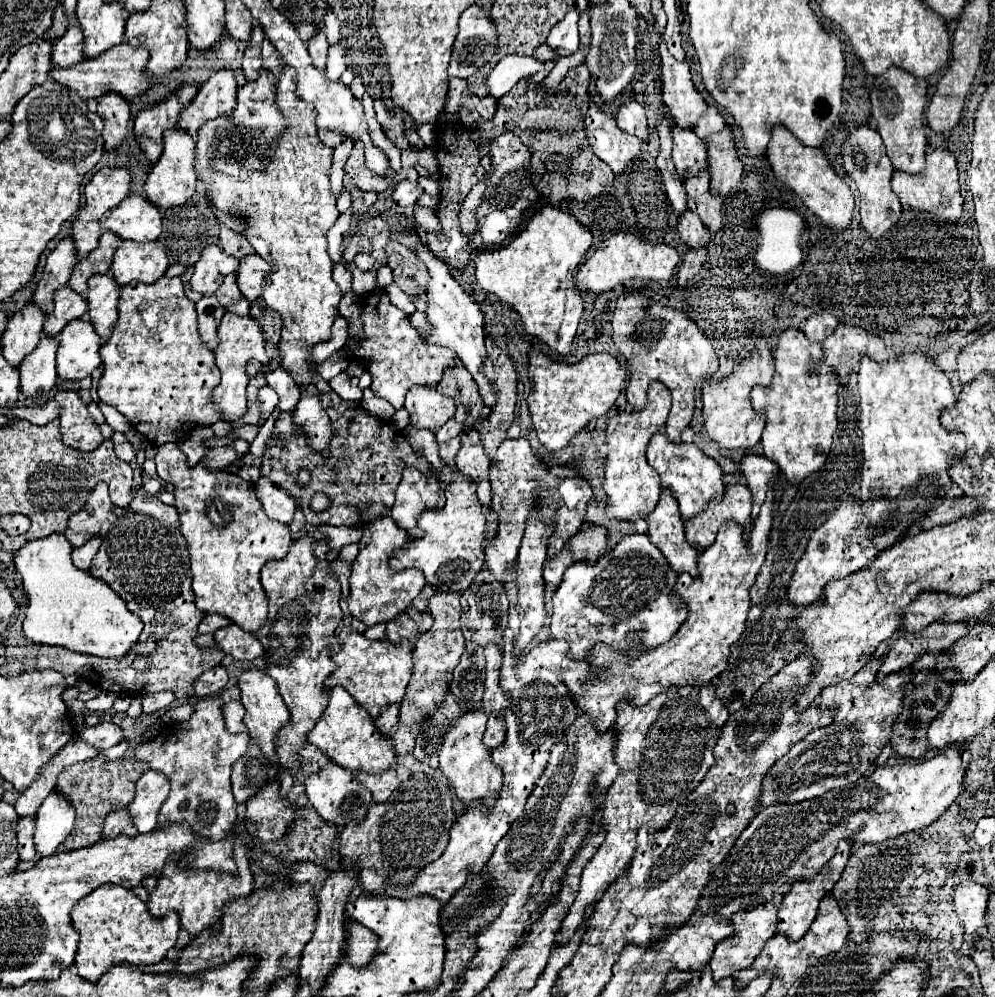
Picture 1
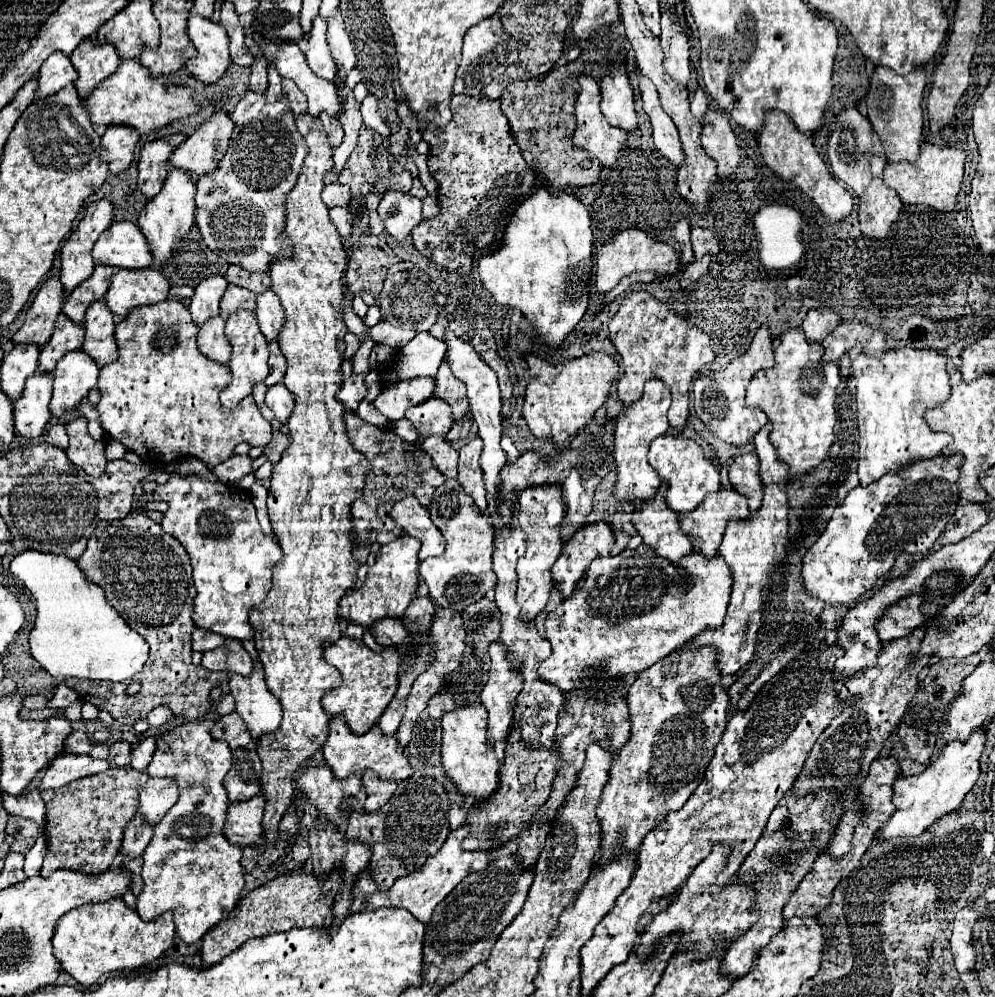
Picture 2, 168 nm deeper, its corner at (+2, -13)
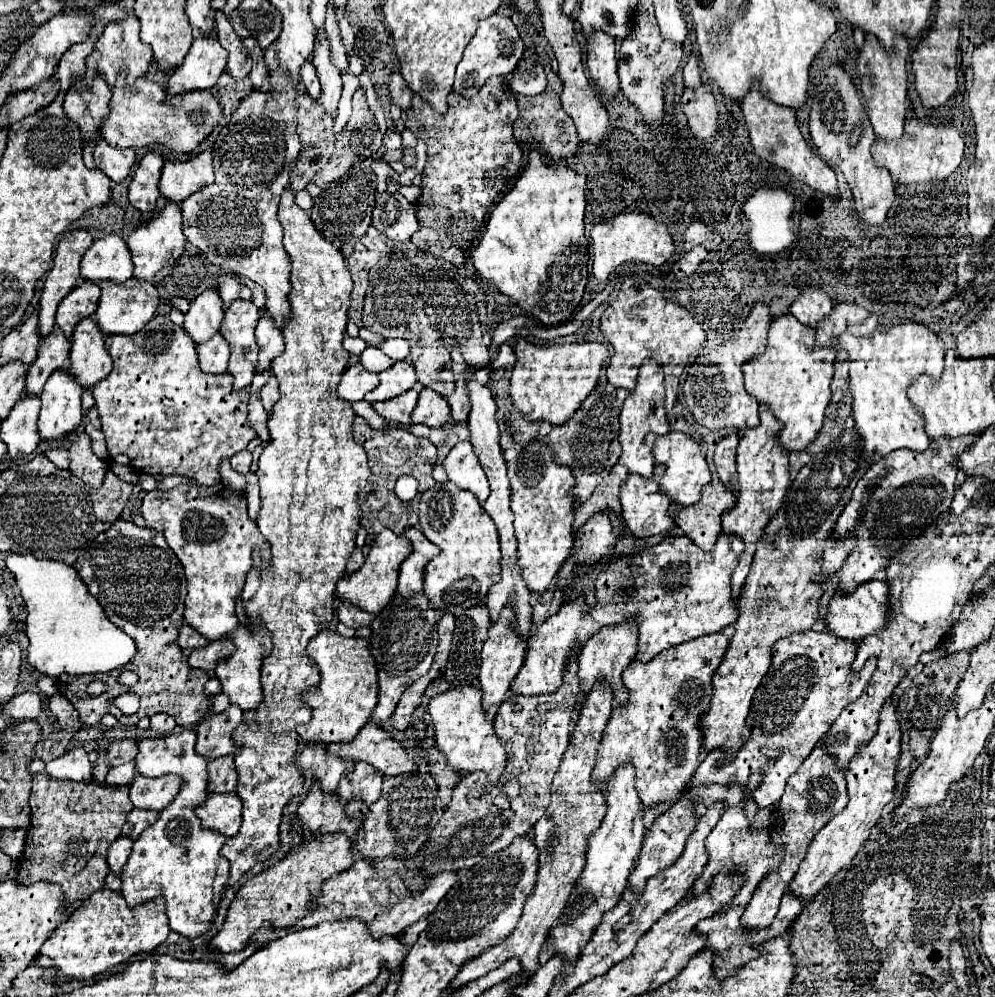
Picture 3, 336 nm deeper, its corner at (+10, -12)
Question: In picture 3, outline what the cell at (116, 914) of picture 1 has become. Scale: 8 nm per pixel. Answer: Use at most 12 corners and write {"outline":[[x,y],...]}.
{"outline":[[105,888],[43,942],[63,976],[89,980],[157,948],[161,898],[129,908]]}

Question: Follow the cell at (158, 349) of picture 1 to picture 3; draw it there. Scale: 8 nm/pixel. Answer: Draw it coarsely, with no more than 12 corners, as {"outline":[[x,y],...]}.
{"outline":[[169,316],[105,336],[111,456],[221,480],[257,438],[249,390]]}

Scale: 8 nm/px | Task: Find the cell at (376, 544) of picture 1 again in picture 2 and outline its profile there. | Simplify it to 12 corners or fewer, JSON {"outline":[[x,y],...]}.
{"outline":[[419,539],[383,545],[363,587],[341,599],[349,623],[403,617],[417,593]]}

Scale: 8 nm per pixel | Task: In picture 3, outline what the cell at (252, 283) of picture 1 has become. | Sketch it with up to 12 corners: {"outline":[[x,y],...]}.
{"outline":[[263,310],[255,328],[259,366],[267,370],[283,352],[283,334]]}

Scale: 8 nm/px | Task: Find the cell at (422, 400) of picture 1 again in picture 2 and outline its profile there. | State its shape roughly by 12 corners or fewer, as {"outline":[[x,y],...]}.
{"outline":[[439,397],[411,407],[405,417],[421,437],[447,435],[451,407]]}

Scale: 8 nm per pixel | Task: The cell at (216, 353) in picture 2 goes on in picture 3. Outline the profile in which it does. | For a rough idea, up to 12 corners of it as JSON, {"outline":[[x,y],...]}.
{"outline":[[217,332],[197,346],[203,372],[227,372],[229,344]]}

